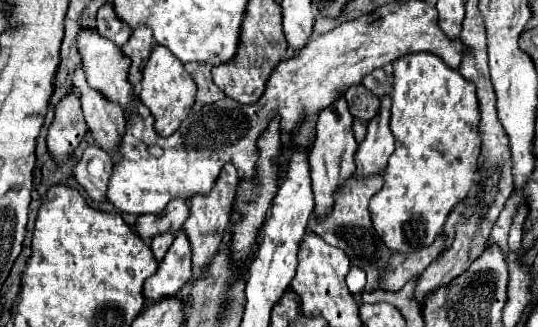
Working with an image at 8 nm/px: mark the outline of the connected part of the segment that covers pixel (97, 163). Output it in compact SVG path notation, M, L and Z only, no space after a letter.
M96 145L88 147L74 167L74 177L96 203L106 203L108 181L112 177L112 157Z

